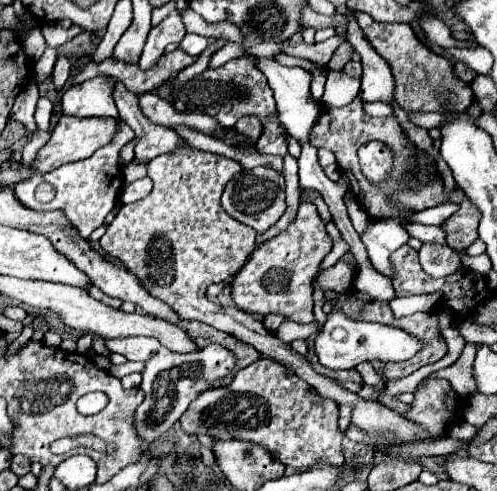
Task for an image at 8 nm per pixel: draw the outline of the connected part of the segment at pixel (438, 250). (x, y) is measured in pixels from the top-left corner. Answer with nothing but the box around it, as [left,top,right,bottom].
[420,244,460,278]

